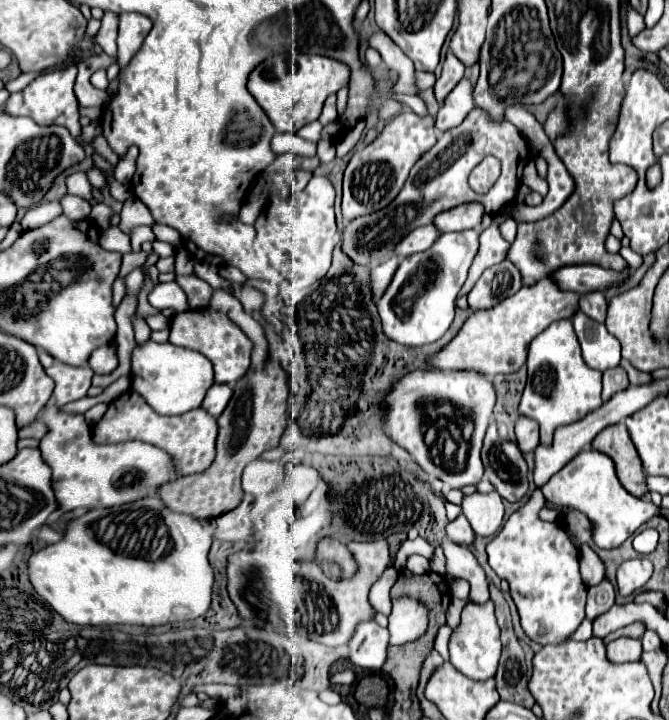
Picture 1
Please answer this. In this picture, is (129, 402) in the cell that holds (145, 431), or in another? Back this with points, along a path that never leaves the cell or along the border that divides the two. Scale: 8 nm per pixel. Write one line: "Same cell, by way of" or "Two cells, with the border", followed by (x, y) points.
Same cell, by way of (131, 413)

